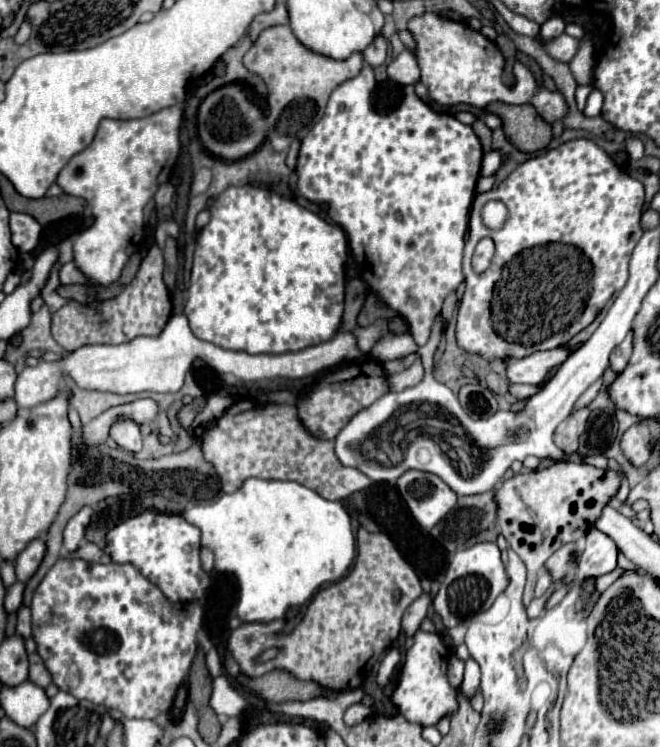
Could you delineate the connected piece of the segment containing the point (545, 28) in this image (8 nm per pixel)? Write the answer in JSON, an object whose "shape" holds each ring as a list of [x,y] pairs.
{"shape":[[[554,16],[554,18],[550,18],[550,20],[546,20],[546,22],[542,24],[542,32],[540,32],[540,38],[542,38],[542,40],[550,40],[550,38],[556,38],[556,36],[560,36],[560,34],[564,32],[564,28],[566,28],[566,22],[564,22],[562,18]]]}

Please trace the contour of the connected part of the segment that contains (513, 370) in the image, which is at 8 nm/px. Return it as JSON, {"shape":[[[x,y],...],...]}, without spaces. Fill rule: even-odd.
{"shape":[[[566,346],[548,350],[548,352],[534,352],[526,358],[508,358],[506,362],[506,378],[518,384],[540,384],[544,382],[546,374],[556,370],[568,358]]]}

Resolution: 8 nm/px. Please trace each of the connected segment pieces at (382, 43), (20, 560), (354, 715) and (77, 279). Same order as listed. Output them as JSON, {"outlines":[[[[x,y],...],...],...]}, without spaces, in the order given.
{"outlines":[[[[378,34],[378,38],[374,38],[374,42],[370,42],[370,46],[366,46],[366,50],[364,50],[364,62],[370,64],[372,68],[384,64],[384,60],[386,60],[386,48],[388,48],[388,38]]],[[[42,538],[32,540],[16,558],[16,576],[20,582],[28,582],[38,570],[42,558],[46,554],[46,542]]],[[[356,703],[352,704],[352,706],[346,710],[346,714],[344,714],[344,722],[346,722],[348,726],[354,726],[354,724],[362,722],[369,716],[370,708],[363,703]]],[[[70,262],[60,268],[60,282],[62,284],[86,284],[88,278],[74,266],[74,262]]]]}

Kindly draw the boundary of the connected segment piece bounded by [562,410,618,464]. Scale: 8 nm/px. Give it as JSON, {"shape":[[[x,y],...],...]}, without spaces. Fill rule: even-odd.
{"shape":[[[598,410],[590,418],[590,428],[580,436],[580,446],[576,452],[566,452],[562,462],[584,462],[584,456],[604,454],[616,440],[618,422],[612,410]]]}

